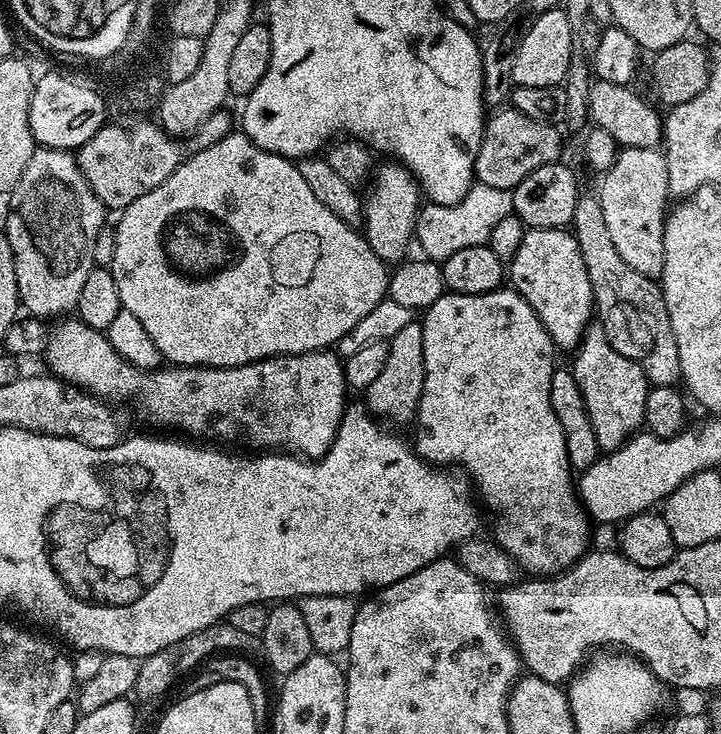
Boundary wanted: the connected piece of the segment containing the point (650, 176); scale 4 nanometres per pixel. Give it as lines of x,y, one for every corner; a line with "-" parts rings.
620,148
614,166
599,177
600,205
618,254
638,274
659,278
664,272
664,221
670,208
668,175
660,148

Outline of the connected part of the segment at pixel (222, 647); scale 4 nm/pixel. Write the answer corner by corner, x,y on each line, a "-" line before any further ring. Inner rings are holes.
226,622
211,624
154,654
143,657
139,661
138,682
134,689
135,695
140,695
144,700
156,700
179,676
192,672
200,663
211,661
217,654
252,654
252,651
261,647
261,637
251,636
234,630

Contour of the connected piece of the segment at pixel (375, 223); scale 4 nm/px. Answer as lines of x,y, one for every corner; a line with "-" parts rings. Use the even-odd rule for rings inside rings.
384,164
381,168
379,165
375,169
367,189
368,196
366,192
362,200
362,235
370,250
389,266
401,263
409,255
408,247
412,248
414,244
416,216
422,207
422,193
416,179
403,167
392,164

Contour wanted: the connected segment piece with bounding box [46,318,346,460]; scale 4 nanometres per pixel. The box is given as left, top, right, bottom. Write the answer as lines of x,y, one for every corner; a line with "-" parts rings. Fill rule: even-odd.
64,318
57,324
60,325
51,329
48,338
47,371
63,380
65,385
75,386
105,402
128,400
133,396
140,403
141,414
152,424
177,428
180,431
177,433
187,434
200,442
215,442
220,446
245,444
248,447
245,449
248,450
279,450
310,460
326,455
338,434
338,426
342,422
346,407
346,385
344,366
335,351
271,356
265,360
250,362
246,366
229,368
161,366
145,370
126,362
126,358
122,358
122,354
118,354
118,350
110,346
105,333
86,326
78,318

